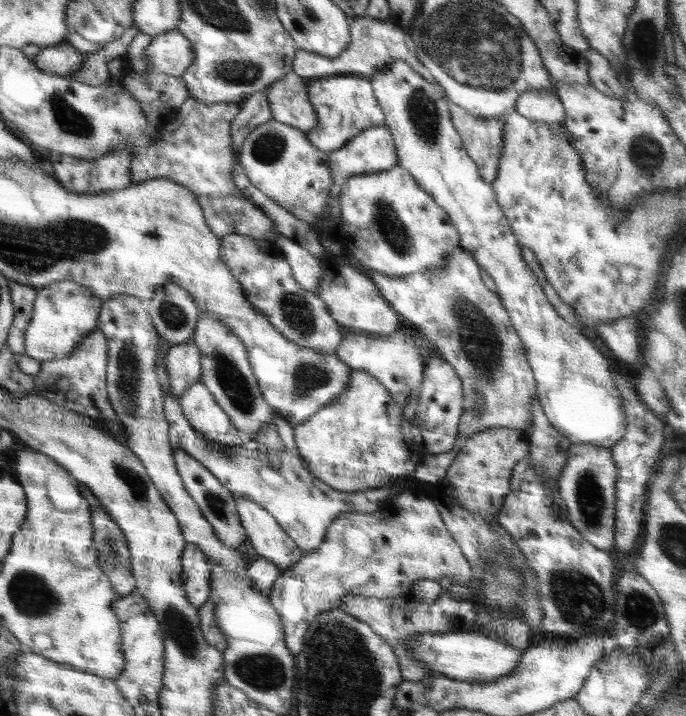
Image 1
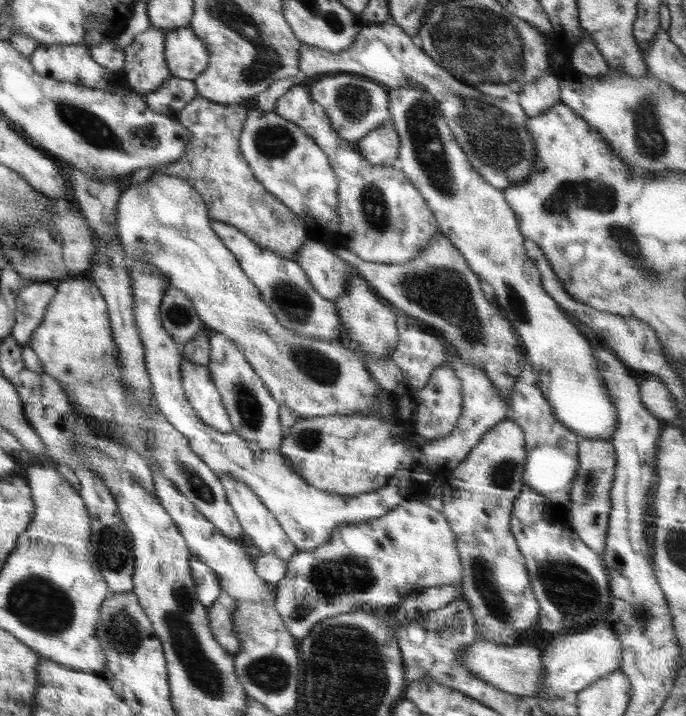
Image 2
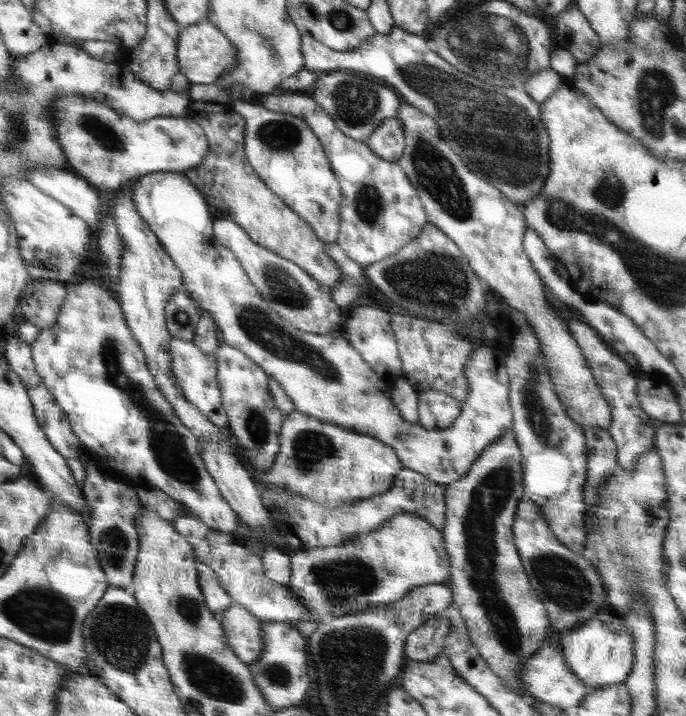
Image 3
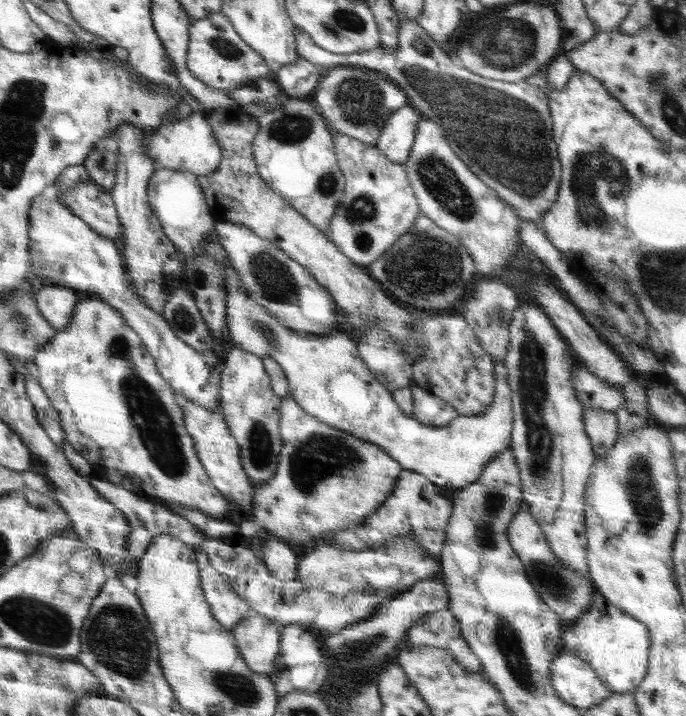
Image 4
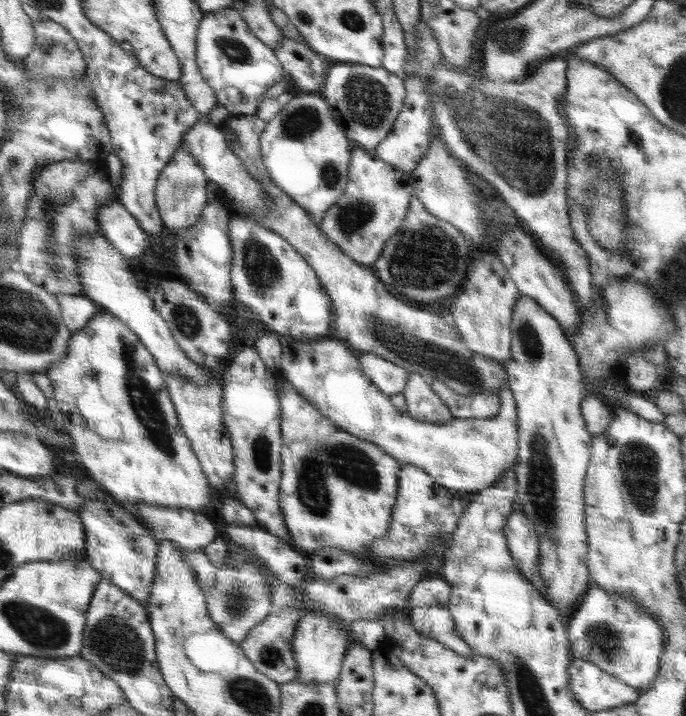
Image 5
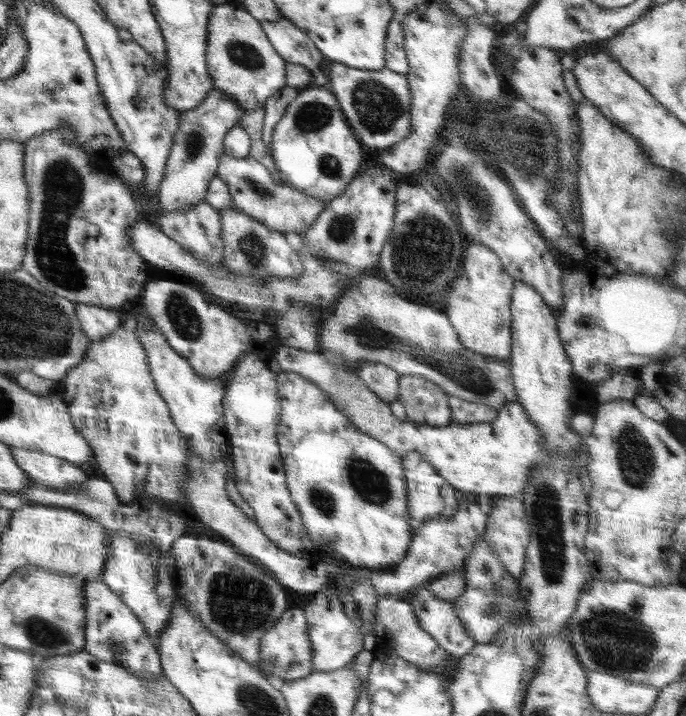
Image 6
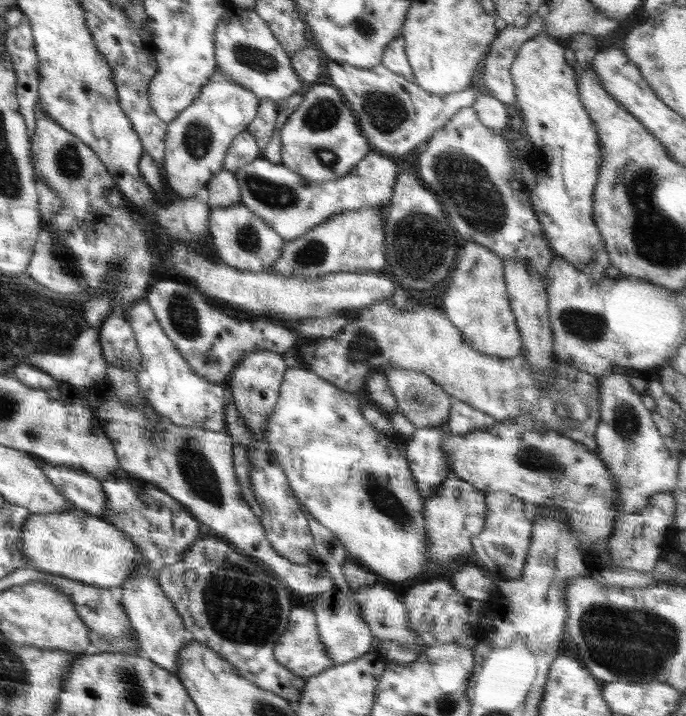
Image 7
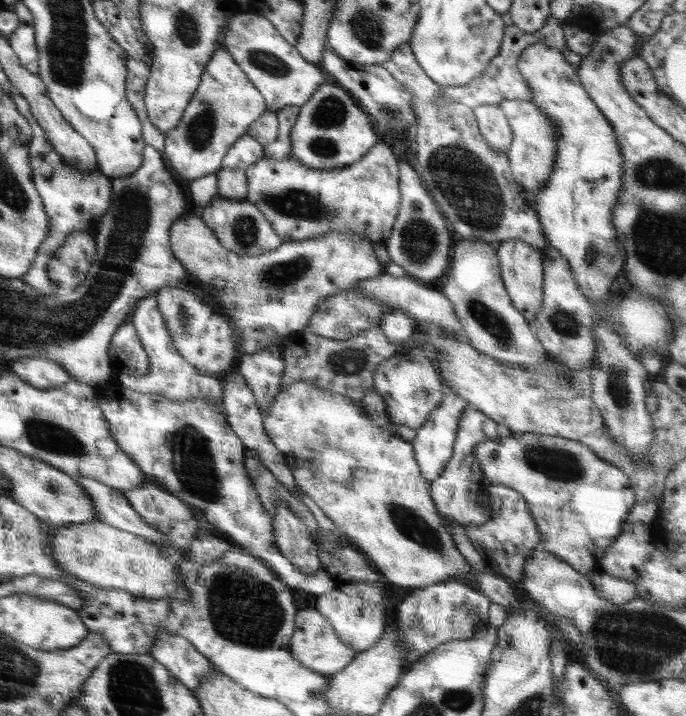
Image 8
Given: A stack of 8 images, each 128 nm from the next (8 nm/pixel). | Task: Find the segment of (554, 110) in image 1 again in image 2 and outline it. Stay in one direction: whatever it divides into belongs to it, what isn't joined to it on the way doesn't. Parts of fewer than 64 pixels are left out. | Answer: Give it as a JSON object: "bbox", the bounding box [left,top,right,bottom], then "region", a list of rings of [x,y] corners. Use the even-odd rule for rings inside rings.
{"bbox":[518,71,561,117],"region":[[[549,71],[522,87],[518,103],[529,117],[542,114],[561,101],[559,79]]]}

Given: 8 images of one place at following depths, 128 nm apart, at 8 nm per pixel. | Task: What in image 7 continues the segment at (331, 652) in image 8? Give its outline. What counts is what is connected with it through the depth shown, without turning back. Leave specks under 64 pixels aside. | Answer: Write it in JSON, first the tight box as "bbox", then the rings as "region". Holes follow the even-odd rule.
{"bbox":[274,607,334,677],"region":[[[310,607],[292,608],[286,632],[282,632],[282,636],[278,638],[278,644],[274,646],[274,657],[276,657],[276,662],[286,666],[292,673],[303,677],[315,676],[320,674],[322,670],[328,670],[334,666],[332,657],[326,651],[326,645],[320,641],[314,609]]]}

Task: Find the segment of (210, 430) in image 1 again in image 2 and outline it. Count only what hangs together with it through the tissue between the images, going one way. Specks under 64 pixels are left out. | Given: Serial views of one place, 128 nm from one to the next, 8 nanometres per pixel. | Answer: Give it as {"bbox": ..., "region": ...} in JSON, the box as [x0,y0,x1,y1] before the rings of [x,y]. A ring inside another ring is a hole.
{"bbox":[181,360,233,433],"region":[[[189,360],[181,362],[181,380],[188,402],[202,422],[223,433],[233,431],[221,395],[210,378],[210,368]]]}

